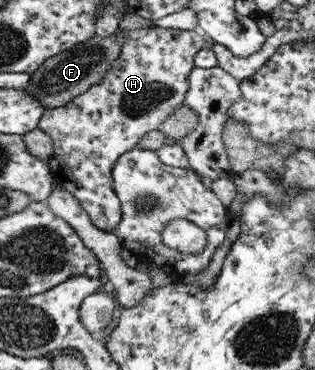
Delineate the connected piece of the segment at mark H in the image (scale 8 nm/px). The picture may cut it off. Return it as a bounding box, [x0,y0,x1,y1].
[37,26,205,232]

